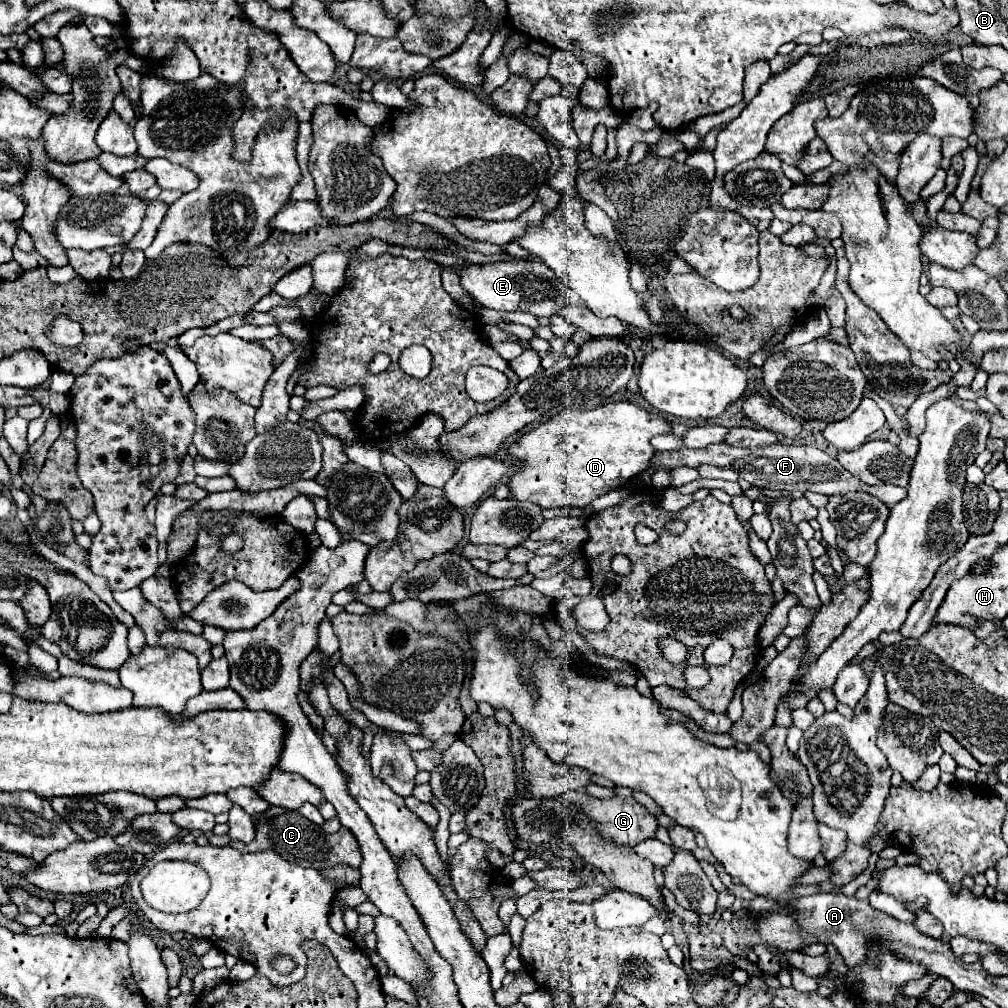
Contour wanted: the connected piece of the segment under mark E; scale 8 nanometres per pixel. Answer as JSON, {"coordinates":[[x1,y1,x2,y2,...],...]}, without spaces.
{"coordinates":[[508,260,508,262,494,262,494,264,472,264,464,270,456,268,460,274,460,282,464,290,482,306,492,310,524,310,538,318,550,318,560,314,560,310,570,304,570,290,566,290,566,284,558,280,558,276,542,262,538,260]]}

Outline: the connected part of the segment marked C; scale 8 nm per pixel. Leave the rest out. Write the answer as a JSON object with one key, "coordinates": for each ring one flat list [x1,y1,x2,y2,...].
{"coordinates":[[282,812,274,818,262,818,256,822,256,838,246,844,238,840,230,840,230,846,240,852,264,852,274,850,284,860,304,866,304,868,334,868,338,864,346,864,350,868,358,868,362,862,360,848,356,838,346,832,346,828,340,828,336,834,326,834,322,826,306,820,300,812]]}

